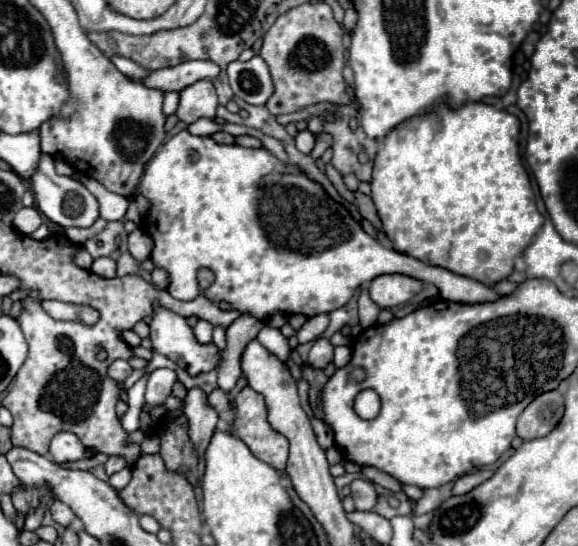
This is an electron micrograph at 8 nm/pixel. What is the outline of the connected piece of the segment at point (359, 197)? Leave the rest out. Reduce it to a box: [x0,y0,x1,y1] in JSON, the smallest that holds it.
[354,191,384,239]

